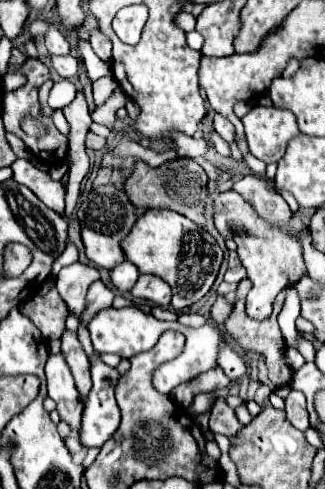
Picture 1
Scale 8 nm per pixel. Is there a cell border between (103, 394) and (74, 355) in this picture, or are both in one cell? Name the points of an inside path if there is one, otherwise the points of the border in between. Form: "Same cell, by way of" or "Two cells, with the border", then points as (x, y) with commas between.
Two cells, with the border (84, 400), (86, 400), (88, 394), (91, 392), (91, 389), (93, 388), (89, 357)

